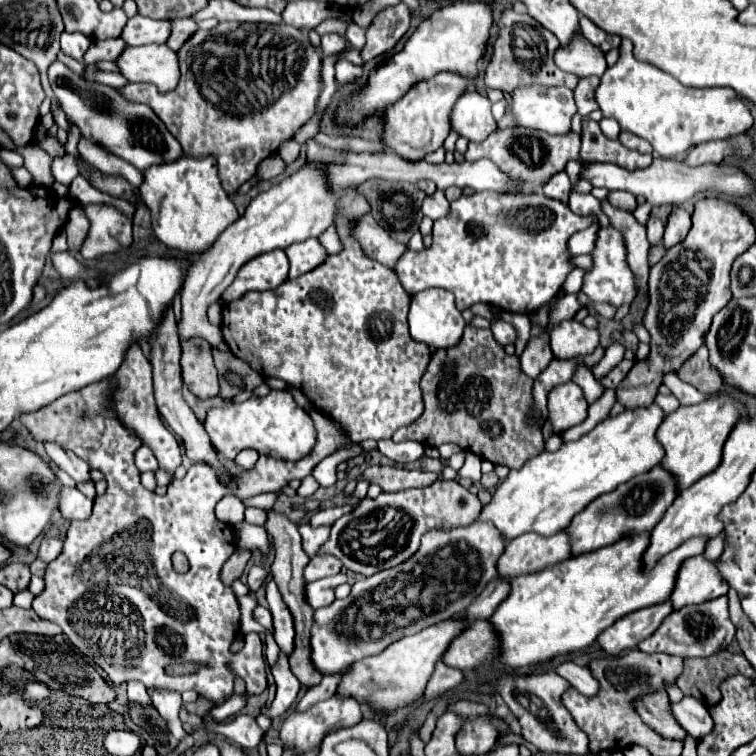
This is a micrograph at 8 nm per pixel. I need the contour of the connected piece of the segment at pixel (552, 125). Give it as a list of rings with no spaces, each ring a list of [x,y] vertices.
[[[526,86],[512,92],[512,110],[518,126],[548,134],[568,134],[576,110],[574,94],[566,86]]]

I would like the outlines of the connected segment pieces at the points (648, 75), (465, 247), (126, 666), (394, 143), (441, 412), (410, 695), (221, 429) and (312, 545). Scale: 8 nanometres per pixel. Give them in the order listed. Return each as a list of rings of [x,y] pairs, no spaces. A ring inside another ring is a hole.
[[[622,40],[620,58],[614,66],[610,66],[604,72],[602,82],[596,90],[596,100],[598,100],[604,116],[616,118],[620,122],[622,130],[648,140],[652,144],[654,152],[658,152],[662,158],[684,156],[696,144],[710,142],[710,140],[728,140],[754,126],[754,118],[752,118],[748,106],[732,88],[686,88],[676,78],[672,78],[664,70],[652,66],[650,62],[638,62],[632,56],[630,40]]]
[[[474,192],[470,196],[460,196],[456,202],[452,202],[450,214],[434,222],[430,250],[408,250],[398,260],[396,272],[408,294],[416,294],[426,288],[444,288],[456,296],[456,306],[460,310],[466,310],[478,302],[486,302],[502,312],[532,314],[540,306],[548,304],[554,296],[558,296],[568,272],[572,270],[568,262],[570,254],[566,248],[570,236],[586,230],[592,224],[598,224],[596,214],[578,216],[566,204],[546,198],[540,192],[528,196]]]
[[[106,378],[86,386],[84,390],[66,394],[36,412],[20,416],[20,422],[32,432],[36,440],[56,442],[64,448],[70,448],[76,456],[86,460],[90,468],[100,470],[108,480],[106,494],[94,498],[92,516],[84,522],[70,524],[64,538],[64,550],[46,566],[46,586],[34,598],[32,610],[40,618],[56,622],[68,640],[82,654],[92,658],[112,678],[114,684],[140,680],[148,688],[156,686],[176,692],[194,690],[200,696],[222,704],[232,694],[234,678],[242,678],[250,694],[262,694],[268,686],[268,680],[260,636],[254,632],[246,634],[244,648],[236,654],[230,652],[230,644],[237,636],[234,634],[239,631],[240,608],[232,588],[220,580],[220,570],[236,550],[236,540],[234,528],[220,522],[214,514],[216,502],[224,494],[230,494],[230,490],[220,486],[218,474],[204,464],[194,464],[182,480],[172,480],[164,496],[146,490],[134,464],[134,452],[142,446],[142,442],[120,422],[114,410],[110,396],[116,392],[116,388],[116,378]],[[176,550],[188,556],[190,572],[186,576],[178,576],[172,568],[170,554]],[[174,662],[196,662],[200,670],[186,676],[168,676],[164,668]]]
[[[440,72],[430,80],[414,84],[396,104],[386,110],[384,142],[388,144],[388,148],[410,160],[420,160],[428,152],[438,150],[450,132],[448,116],[452,112],[452,106],[468,86],[470,80],[456,72]]]
[[[474,326],[464,328],[464,338],[458,346],[450,350],[438,350],[422,378],[424,392],[424,414],[410,426],[396,430],[392,436],[394,442],[414,440],[428,446],[440,446],[446,442],[458,444],[460,448],[490,460],[494,466],[520,468],[528,458],[544,450],[544,438],[538,426],[526,422],[526,412],[532,406],[532,378],[520,372],[520,362],[516,356],[508,356],[504,348],[492,338],[490,330],[480,330]]]
[[[454,616],[444,622],[438,622],[436,626],[428,626],[420,634],[400,638],[400,642],[394,642],[392,646],[388,646],[388,650],[352,664],[350,672],[342,678],[342,684],[338,686],[338,694],[354,696],[358,702],[368,702],[376,710],[386,710],[386,712],[412,704],[424,692],[436,662],[448,650],[450,642],[456,636],[460,636],[462,630],[466,628],[468,622],[460,622],[460,618]]]
[[[270,390],[268,396],[252,396],[246,402],[226,400],[224,406],[216,406],[206,412],[204,428],[216,450],[230,460],[234,460],[240,450],[254,448],[260,454],[296,462],[310,454],[316,444],[312,418],[294,402],[288,390]]]
[[[302,524],[300,528],[300,534],[302,534],[302,548],[304,552],[312,558],[316,554],[316,550],[328,540],[328,526],[310,526],[310,524]]]

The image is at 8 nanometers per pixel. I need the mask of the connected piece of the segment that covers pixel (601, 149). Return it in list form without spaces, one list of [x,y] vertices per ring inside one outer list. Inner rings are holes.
[[[584,118],[582,130],[584,132],[582,132],[580,156],[582,158],[596,158],[596,160],[586,160],[586,162],[612,162],[612,164],[618,164],[628,170],[646,168],[652,162],[650,154],[640,154],[640,152],[624,148],[618,140],[608,140],[602,134],[600,126],[592,120]]]

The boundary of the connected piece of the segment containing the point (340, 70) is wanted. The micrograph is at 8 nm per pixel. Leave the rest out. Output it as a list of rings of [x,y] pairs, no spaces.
[[[338,60],[338,64],[336,64],[336,82],[340,86],[356,82],[356,78],[360,78],[360,76],[362,76],[362,66],[354,66],[352,62]]]

